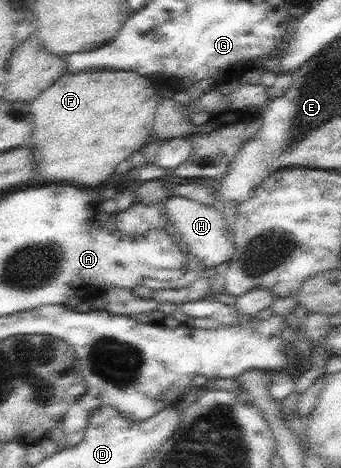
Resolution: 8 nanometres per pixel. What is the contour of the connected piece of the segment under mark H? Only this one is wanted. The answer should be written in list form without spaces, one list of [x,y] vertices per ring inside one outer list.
[[[177,195],[169,197],[166,201],[167,216],[189,246],[191,253],[199,258],[205,268],[218,270],[226,267],[235,254],[235,242],[232,232],[227,232],[227,224],[223,217],[224,210],[219,206],[205,205],[203,200],[195,201]]]

